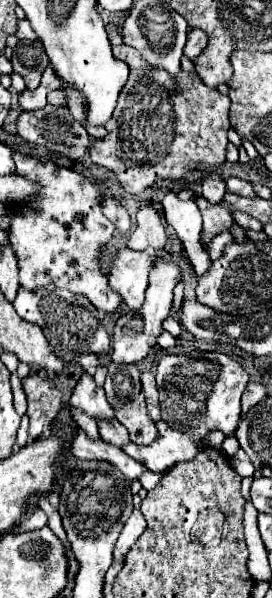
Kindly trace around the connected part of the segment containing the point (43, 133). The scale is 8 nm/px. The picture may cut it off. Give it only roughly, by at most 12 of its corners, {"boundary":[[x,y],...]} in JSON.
{"boundary":[[67,107],[23,111],[17,135],[71,159],[91,137]]}

